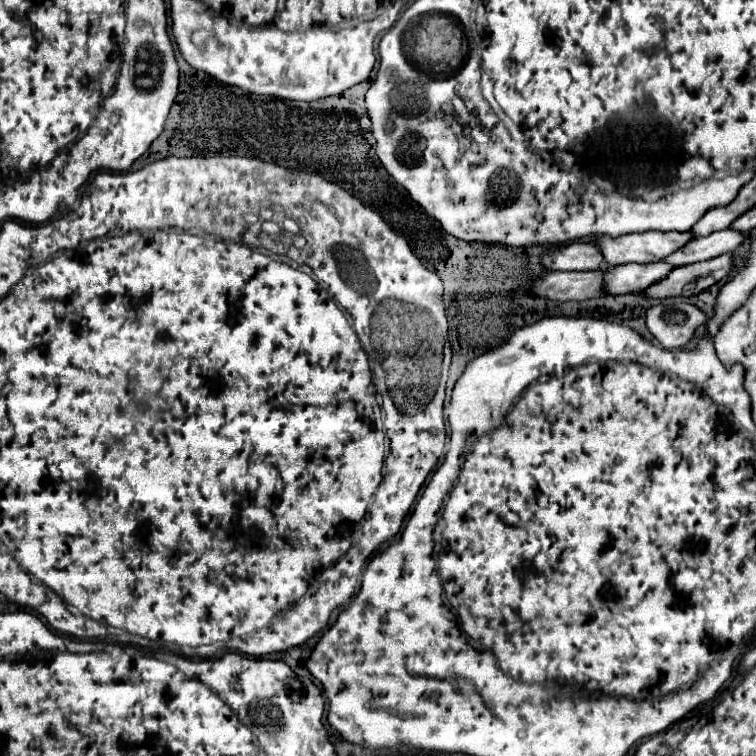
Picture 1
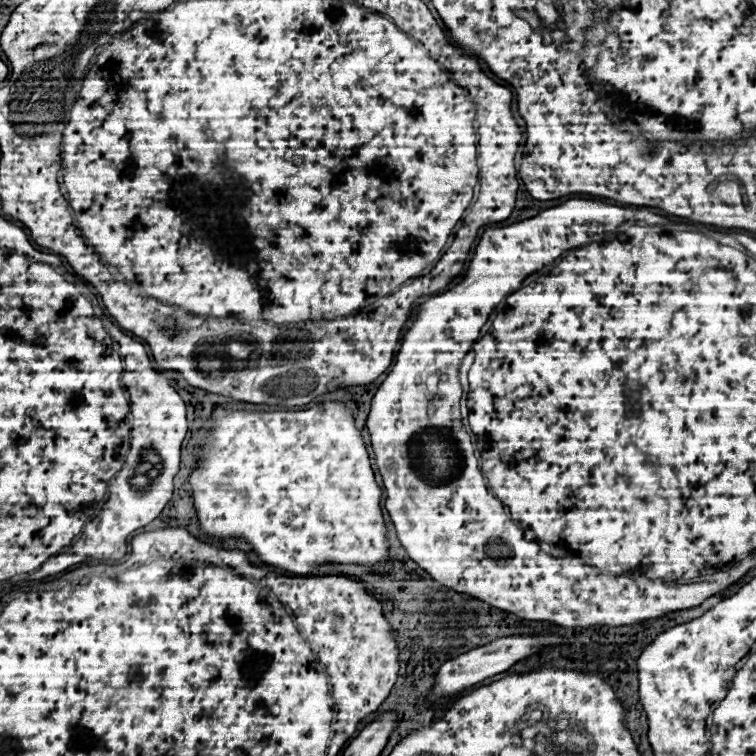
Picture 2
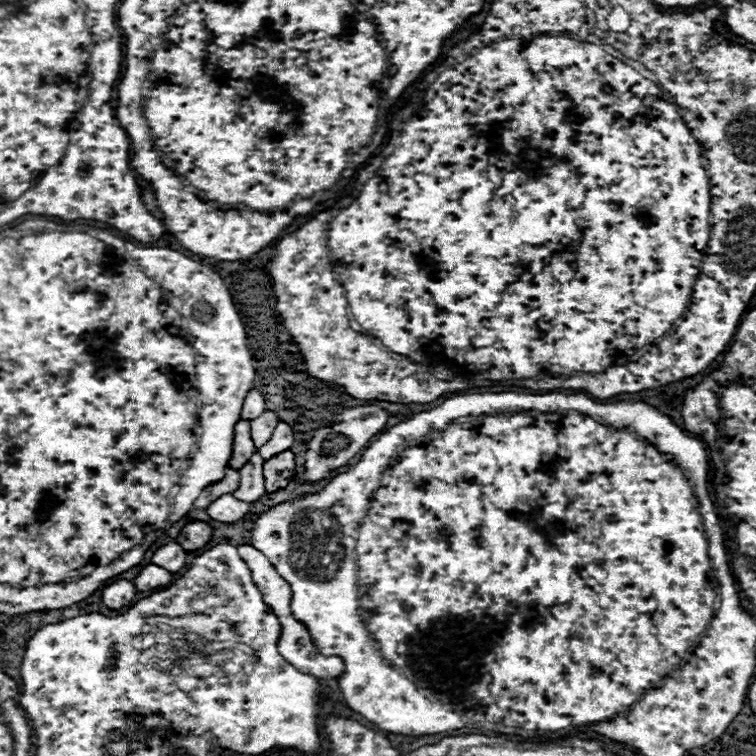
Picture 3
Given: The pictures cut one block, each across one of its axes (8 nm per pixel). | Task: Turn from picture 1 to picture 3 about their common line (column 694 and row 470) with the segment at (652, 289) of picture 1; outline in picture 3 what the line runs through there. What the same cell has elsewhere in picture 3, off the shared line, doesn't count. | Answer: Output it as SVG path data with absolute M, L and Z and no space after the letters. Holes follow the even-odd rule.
M284 450L264 462L266 492L272 494L284 488L292 476L294 476L294 454L290 450Z

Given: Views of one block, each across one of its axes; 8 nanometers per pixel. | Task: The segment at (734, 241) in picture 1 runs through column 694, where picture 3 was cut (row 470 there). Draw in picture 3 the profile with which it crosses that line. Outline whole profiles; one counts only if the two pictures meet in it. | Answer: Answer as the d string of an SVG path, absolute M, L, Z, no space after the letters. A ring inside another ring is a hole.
M256 452L252 458L240 468L240 486L234 492L236 498L244 498L244 502L256 502L264 490L264 476L262 476L264 458Z

